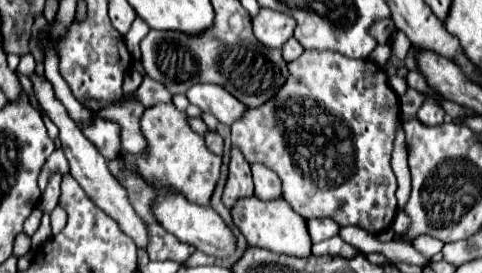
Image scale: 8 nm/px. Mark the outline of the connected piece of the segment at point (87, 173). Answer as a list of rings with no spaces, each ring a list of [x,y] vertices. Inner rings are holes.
[[[32,75],[30,79],[32,79],[32,83],[34,83],[34,91],[36,91],[38,103],[44,107],[44,111],[48,113],[48,117],[50,117],[50,119],[56,123],[56,127],[60,129],[62,151],[64,151],[64,155],[66,155],[66,159],[68,159],[68,163],[70,163],[70,175],[80,183],[80,187],[84,189],[84,193],[90,197],[90,201],[92,201],[96,207],[100,207],[106,215],[110,215],[110,217],[118,223],[118,227],[120,227],[138,247],[146,249],[146,247],[148,247],[148,227],[146,227],[146,223],[136,215],[136,211],[132,209],[132,205],[130,205],[130,201],[128,201],[126,189],[124,189],[120,183],[116,183],[116,179],[112,179],[112,175],[110,175],[110,171],[108,171],[108,165],[106,165],[106,159],[104,159],[104,157],[98,153],[98,149],[80,133],[78,125],[70,119],[70,115],[68,115],[68,111],[64,109],[64,105],[56,99],[54,89],[52,89],[52,85],[48,83],[48,79],[42,79],[42,77],[36,77],[36,75]]]

